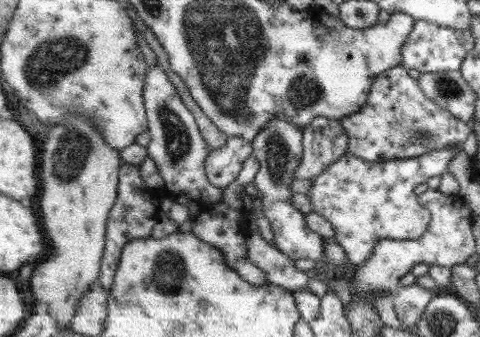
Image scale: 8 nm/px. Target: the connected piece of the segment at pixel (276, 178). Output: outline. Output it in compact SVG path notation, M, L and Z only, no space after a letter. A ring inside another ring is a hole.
M275 117L275 120L265 125L263 132L259 130L255 136L252 156L255 156L260 165L253 185L263 196L262 211L273 229L275 248L293 262L299 259L319 261L324 254L324 237L311 230L305 222L304 214L290 204L293 192L289 184L294 181L294 172L303 158L301 130L293 124L287 124L285 119Z

